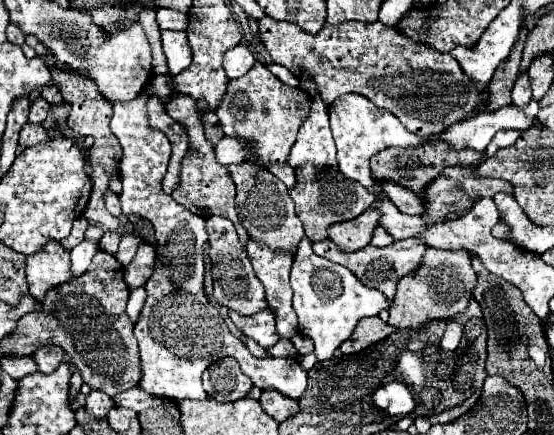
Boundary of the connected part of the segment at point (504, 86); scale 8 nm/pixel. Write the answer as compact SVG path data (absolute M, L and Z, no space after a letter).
M523 24L521 32L519 32L519 38L515 42L515 46L511 48L507 60L503 60L499 64L499 68L495 70L493 74L493 80L489 84L489 104L487 104L487 110L497 110L497 108L503 108L503 106L509 106L511 104L511 88L513 88L513 82L519 74L519 64L521 64L521 52L523 52L523 46L525 46L525 40L527 40L527 26Z

